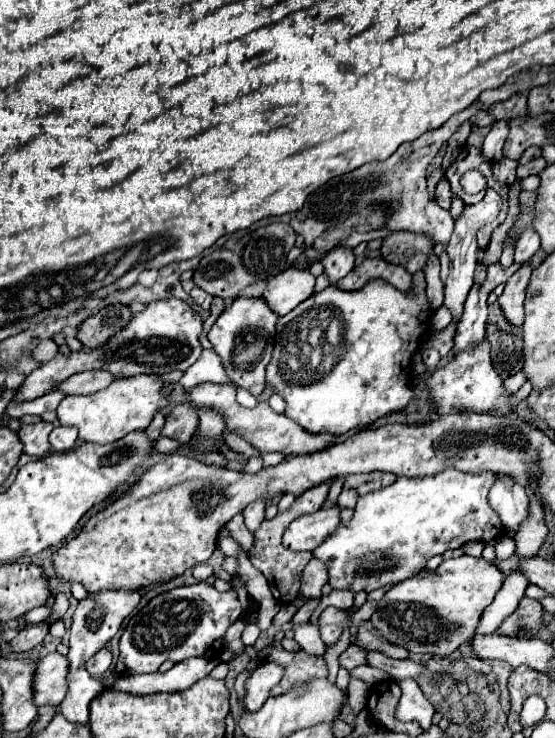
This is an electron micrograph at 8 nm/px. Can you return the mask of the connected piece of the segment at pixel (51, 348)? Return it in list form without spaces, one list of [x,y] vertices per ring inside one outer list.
[[[52,339],[42,341],[42,343],[34,349],[34,357],[36,357],[38,361],[42,361],[42,363],[46,363],[46,361],[54,359],[56,355],[58,355],[58,345],[56,345]]]

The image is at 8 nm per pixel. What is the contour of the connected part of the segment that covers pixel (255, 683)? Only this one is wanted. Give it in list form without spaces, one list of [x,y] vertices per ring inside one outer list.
[[[264,661],[248,679],[246,683],[246,709],[248,711],[258,711],[264,701],[270,697],[270,689],[274,685],[280,683],[280,679],[284,677],[286,667],[282,667],[280,663],[272,663],[272,661]]]

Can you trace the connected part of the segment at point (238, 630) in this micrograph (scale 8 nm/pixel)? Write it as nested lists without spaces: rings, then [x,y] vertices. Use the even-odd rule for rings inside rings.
[[[239,618],[234,624],[232,624],[224,636],[224,643],[226,647],[229,647],[235,654],[240,656],[243,654],[246,648],[241,640],[241,634],[246,623],[242,618]]]

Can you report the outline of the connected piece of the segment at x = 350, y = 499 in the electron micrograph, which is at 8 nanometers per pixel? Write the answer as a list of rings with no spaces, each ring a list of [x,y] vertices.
[[[343,489],[338,497],[337,505],[353,509],[357,503],[358,497],[359,495],[355,489]]]

